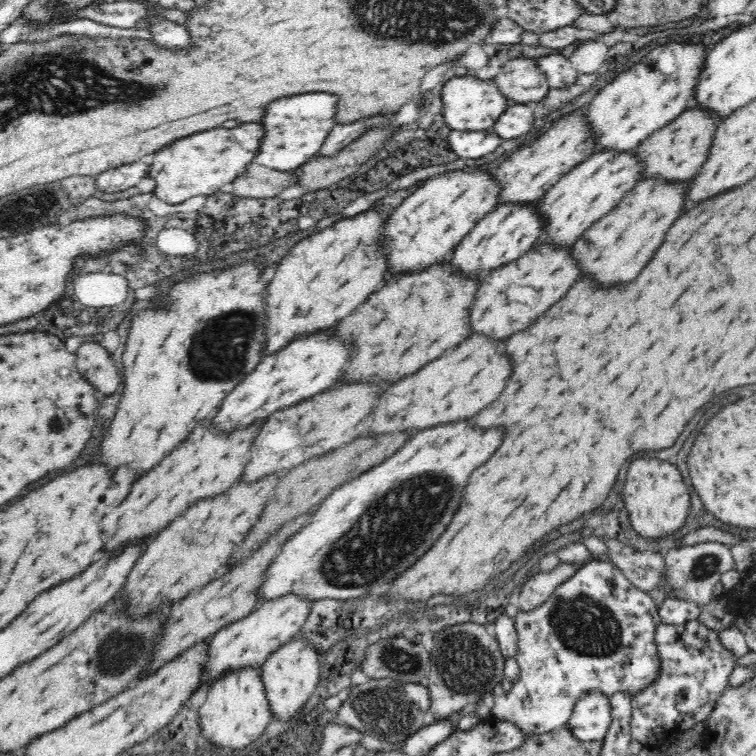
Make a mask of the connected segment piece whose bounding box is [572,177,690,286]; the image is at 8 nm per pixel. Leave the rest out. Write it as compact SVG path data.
M648 177L638 181L608 214L589 226L588 232L572 245L582 272L596 278L602 286L634 280L650 262L656 248L660 248L674 220L680 218L678 212L684 208L688 186L686 182L670 184L666 179Z

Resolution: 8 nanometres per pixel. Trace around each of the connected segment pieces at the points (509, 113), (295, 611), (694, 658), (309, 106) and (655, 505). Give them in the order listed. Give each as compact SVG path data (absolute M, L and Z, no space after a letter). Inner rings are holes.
M512 102L508 108L496 120L492 130L502 139L510 140L518 138L522 134L530 132L532 122L534 122L534 106Z
M294 594L265 600L258 602L257 607L248 616L221 628L208 640L208 662L202 670L200 686L202 683L209 686L212 681L219 679L219 676L234 669L260 668L272 653L300 634L302 625L310 614L311 603L310 600Z
M698 619L680 624L658 622L656 631L656 651L660 659L660 674L657 679L642 690L630 696L631 735L633 740L642 744L656 744L668 736L693 728L695 724L706 721L714 703L728 687L730 672L738 665L737 657L726 650L720 642L717 631L708 629Z
M326 92L284 96L274 104L268 104L266 114L260 120L264 124L266 134L254 162L280 172L288 172L306 164L312 157L317 157L328 132L336 124L334 106L336 96L328 96Z
M642 458L634 460L628 468L626 484L622 490L626 510L630 514L634 530L646 540L658 540L664 536L672 536L684 527L684 520L690 508L690 494L678 468L670 462L658 458Z

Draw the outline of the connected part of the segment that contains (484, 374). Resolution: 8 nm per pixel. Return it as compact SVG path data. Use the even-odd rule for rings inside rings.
M472 334L452 348L452 352L444 352L444 356L432 360L426 368L420 368L420 372L392 384L380 396L380 402L372 412L374 424L370 426L370 434L394 430L412 434L441 424L468 420L502 394L510 374L512 364L506 356L504 342Z

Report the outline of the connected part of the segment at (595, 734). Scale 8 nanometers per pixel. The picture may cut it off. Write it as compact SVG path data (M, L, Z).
M590 691L575 702L566 727L582 742L602 741L611 722L609 698L600 691Z

